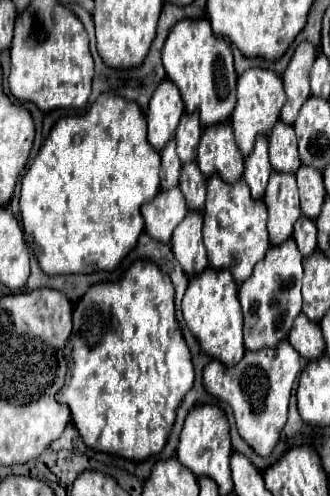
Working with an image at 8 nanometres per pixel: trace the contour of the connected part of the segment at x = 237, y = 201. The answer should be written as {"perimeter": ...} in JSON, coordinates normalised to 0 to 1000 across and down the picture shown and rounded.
{"perimeter":[[[667,353],[630,361],[630,397],[618,421],[618,498],[630,510],[630,530],[648,542],[691,542],[715,571],[739,567],[764,550],[776,526],[800,518],[818,498],[806,466],[806,413],[794,401],[758,393],[752,373],[721,361],[715,369],[685,369]]]}

